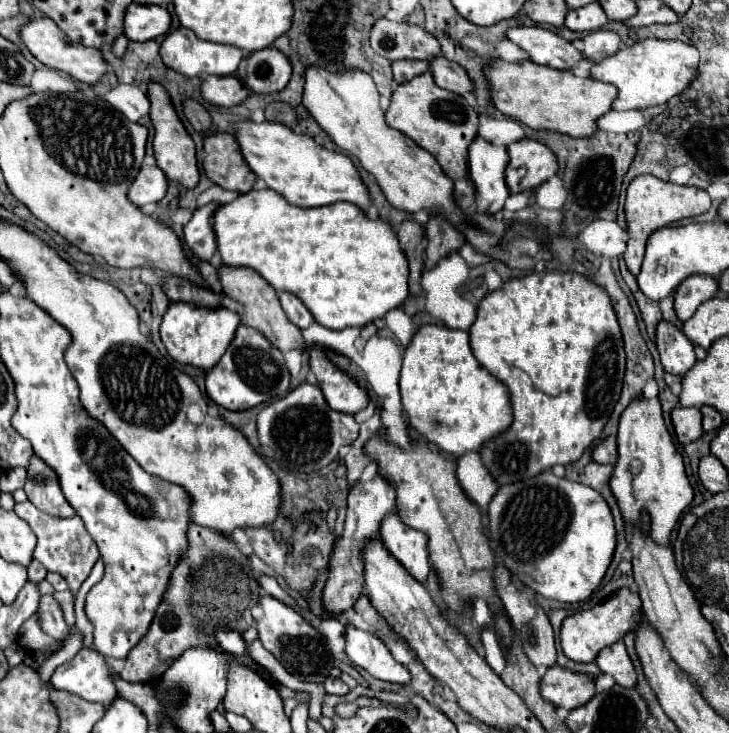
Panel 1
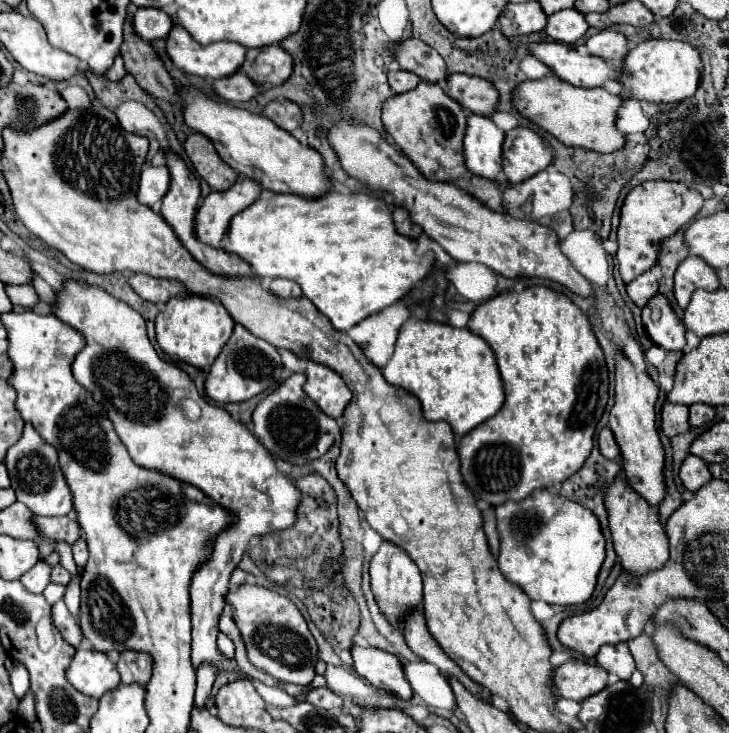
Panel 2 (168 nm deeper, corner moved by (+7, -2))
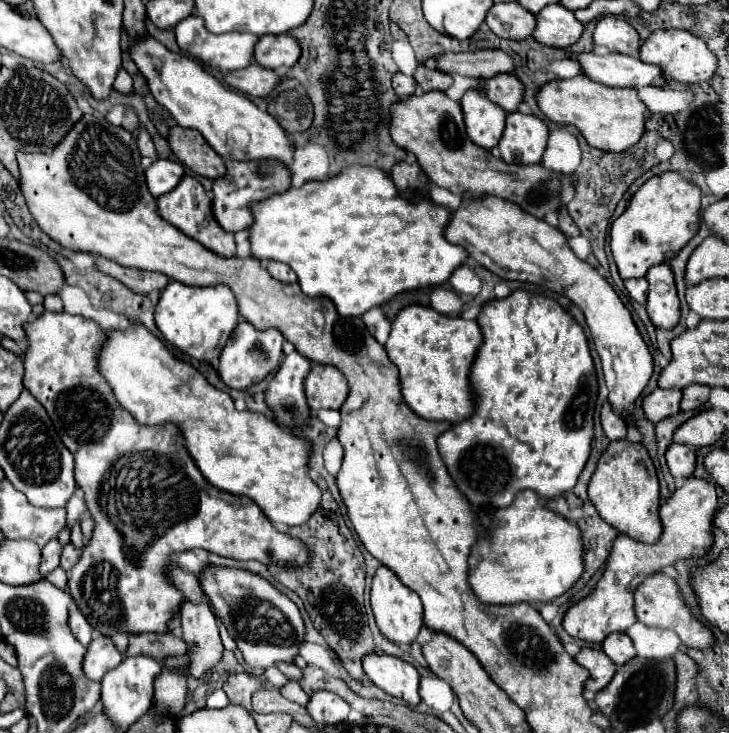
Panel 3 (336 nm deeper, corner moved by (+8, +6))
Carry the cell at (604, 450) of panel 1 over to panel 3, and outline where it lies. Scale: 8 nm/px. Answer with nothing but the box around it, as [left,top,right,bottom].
[601,402,627,440]

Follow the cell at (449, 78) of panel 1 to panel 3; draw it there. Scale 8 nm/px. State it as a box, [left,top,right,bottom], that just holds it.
[479,74,523,112]

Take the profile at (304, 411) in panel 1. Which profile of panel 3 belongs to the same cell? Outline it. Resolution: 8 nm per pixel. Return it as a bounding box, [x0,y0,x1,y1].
[265,352,311,426]

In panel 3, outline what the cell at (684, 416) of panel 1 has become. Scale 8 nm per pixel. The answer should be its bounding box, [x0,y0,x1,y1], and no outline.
[643,388,681,424]

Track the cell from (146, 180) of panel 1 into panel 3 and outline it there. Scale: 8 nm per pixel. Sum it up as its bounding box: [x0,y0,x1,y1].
[145,160,185,198]

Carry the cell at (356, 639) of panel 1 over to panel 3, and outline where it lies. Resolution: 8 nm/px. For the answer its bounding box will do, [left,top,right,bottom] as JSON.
[363,654,421,706]

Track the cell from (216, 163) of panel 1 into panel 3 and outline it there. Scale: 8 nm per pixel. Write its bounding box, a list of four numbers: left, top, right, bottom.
[167,126,225,180]

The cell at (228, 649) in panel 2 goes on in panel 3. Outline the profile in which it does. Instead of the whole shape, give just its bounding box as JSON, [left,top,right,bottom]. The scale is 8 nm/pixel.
[181,600,223,678]

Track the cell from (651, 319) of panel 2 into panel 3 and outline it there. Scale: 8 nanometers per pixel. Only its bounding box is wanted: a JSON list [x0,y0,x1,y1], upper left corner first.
[647,262,679,328]

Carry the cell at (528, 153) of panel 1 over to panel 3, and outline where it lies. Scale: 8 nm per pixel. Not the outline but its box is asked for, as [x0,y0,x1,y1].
[499,112,547,164]

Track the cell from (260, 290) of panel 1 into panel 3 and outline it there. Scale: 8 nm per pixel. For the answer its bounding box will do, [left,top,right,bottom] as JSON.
[157,176,235,256]

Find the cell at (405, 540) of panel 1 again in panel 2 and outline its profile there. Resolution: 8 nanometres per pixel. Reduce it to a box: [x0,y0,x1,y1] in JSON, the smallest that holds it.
[370,540,422,626]

